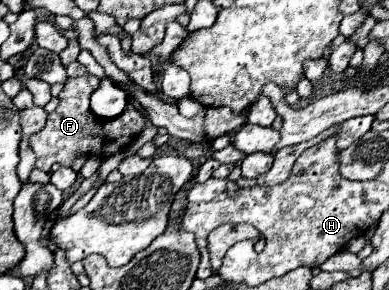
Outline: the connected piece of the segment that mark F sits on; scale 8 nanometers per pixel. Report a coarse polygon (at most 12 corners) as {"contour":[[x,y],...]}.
{"contour":[[92,74],[68,78],[46,128],[30,136],[36,168],[72,166],[82,150],[112,156],[144,116],[128,104],[92,118]]}

